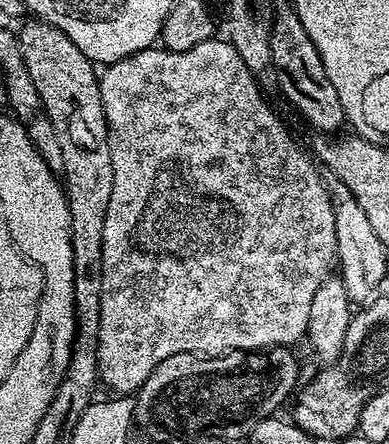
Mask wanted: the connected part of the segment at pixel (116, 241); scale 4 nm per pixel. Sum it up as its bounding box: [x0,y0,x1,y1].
[97,39,336,395]

